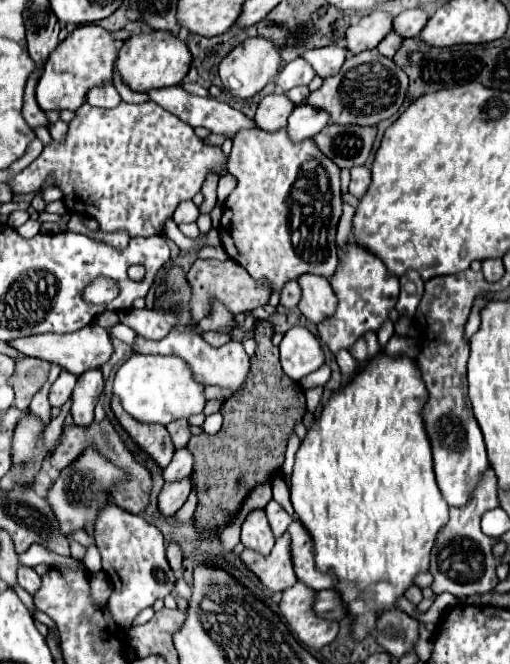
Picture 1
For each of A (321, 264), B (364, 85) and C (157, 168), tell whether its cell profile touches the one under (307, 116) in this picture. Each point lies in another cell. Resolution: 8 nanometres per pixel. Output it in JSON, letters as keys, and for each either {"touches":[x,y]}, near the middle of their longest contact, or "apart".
{"A":{"touches":[293,140]},"B":{"touches":[318,108]},"C":"apart"}

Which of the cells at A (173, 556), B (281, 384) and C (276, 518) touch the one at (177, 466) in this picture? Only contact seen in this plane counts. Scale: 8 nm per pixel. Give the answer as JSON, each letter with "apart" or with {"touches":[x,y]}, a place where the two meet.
{"A":"apart","B":{"touches":[192,460]},"C":"apart"}

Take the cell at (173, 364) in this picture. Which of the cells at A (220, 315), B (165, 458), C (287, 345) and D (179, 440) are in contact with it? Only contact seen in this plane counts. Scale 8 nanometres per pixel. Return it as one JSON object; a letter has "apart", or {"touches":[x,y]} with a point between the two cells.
{"A":"apart","B":{"touches":[133,416]},"C":"apart","D":{"touches":[176,420]}}

